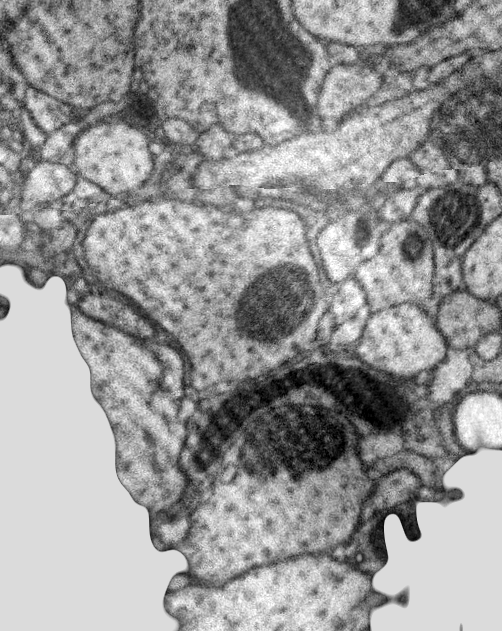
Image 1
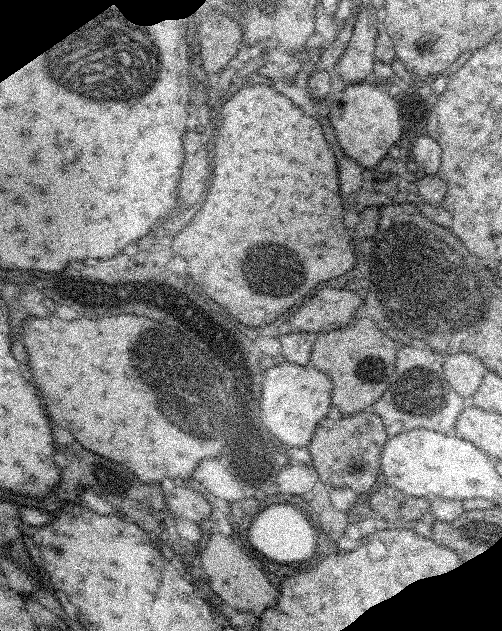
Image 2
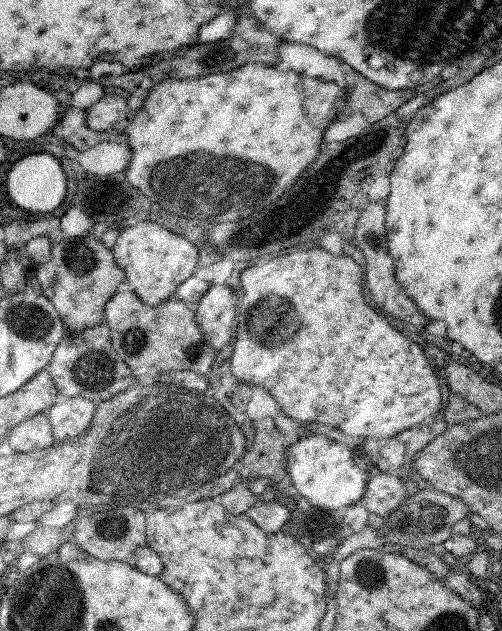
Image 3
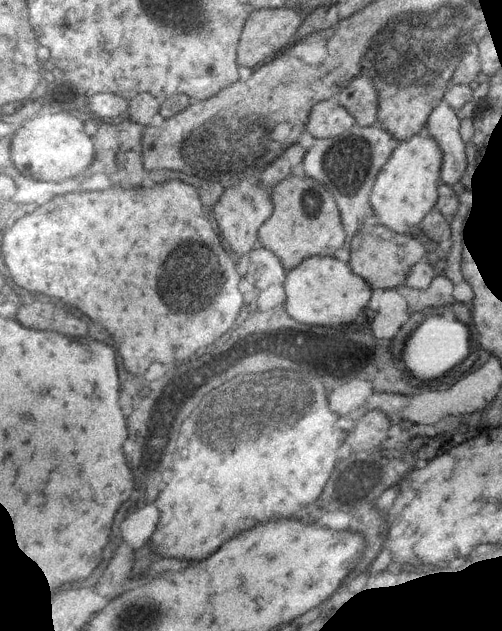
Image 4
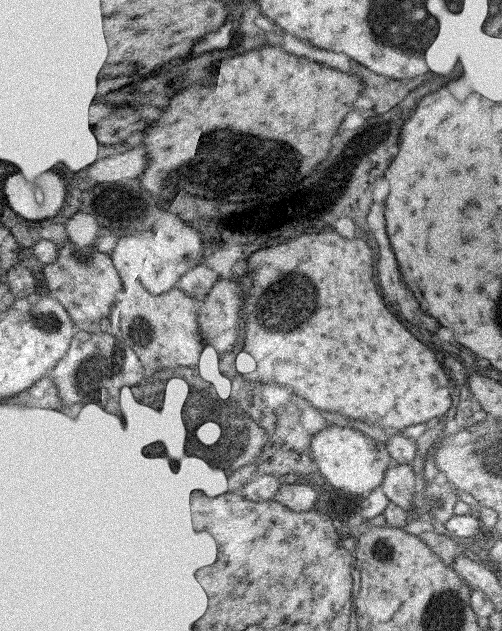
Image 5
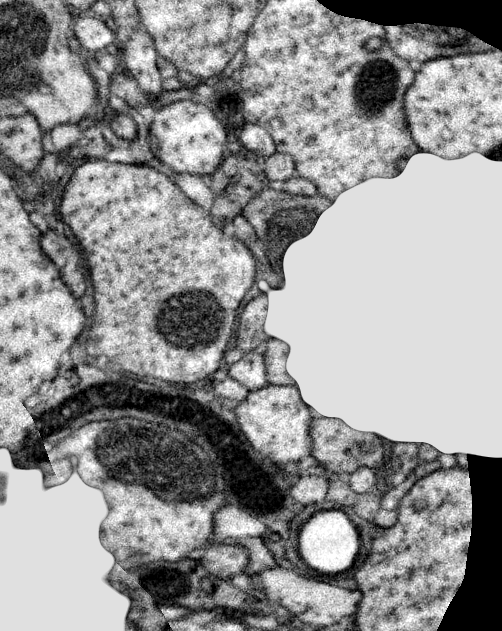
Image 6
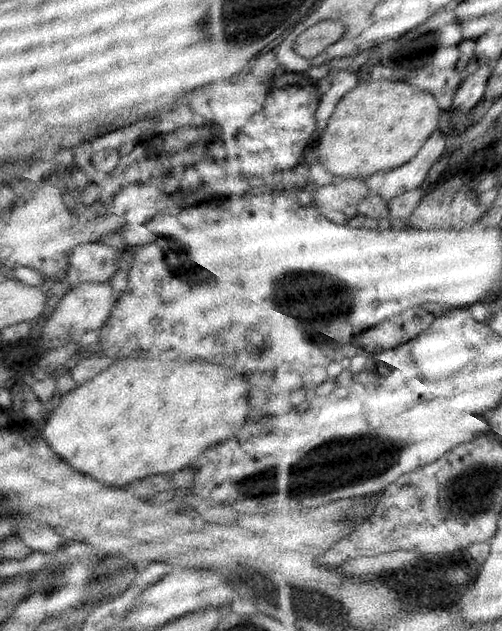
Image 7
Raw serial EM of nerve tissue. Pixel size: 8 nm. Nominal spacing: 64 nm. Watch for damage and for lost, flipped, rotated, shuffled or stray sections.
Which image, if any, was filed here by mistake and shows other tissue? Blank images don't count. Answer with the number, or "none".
7

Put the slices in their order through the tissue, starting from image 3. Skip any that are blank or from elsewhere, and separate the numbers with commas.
3, 5, 2, 6, 4, 1

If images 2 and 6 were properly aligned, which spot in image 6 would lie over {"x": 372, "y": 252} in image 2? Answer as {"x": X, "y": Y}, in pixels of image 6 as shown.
{"x": 267, "y": 255}

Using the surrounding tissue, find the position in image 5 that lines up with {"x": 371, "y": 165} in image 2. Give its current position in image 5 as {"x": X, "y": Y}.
{"x": 324, "y": 444}

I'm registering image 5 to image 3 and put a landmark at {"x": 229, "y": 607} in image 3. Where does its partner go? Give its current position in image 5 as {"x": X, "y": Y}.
{"x": 248, "y": 597}

